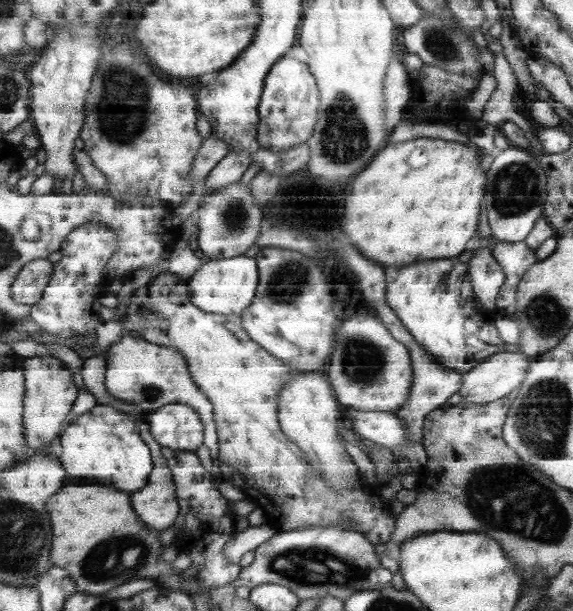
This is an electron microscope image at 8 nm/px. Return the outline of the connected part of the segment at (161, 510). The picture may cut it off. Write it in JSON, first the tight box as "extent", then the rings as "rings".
{"extent":[133,417,179,532],"rings":[[[138,417],[135,418],[137,424],[139,424],[139,430],[141,430],[141,438],[145,440],[145,444],[149,446],[151,450],[151,460],[155,460],[154,469],[149,477],[149,486],[145,486],[145,490],[133,494],[133,506],[135,510],[139,512],[139,518],[150,526],[150,528],[157,529],[163,532],[170,526],[175,524],[175,520],[179,518],[179,500],[177,500],[178,492],[176,487],[176,482],[173,478],[173,471],[169,468],[169,463],[163,455],[163,447],[161,447],[152,437],[149,426],[144,420],[140,420]]]}

